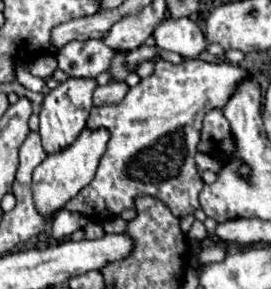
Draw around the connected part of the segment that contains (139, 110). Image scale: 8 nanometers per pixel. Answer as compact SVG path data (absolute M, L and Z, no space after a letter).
M199 58L185 60L175 66L165 60L155 62L155 74L143 78L141 84L129 88L119 106L93 108L89 122L111 132L107 150L99 162L97 174L75 198L65 204L65 210L87 216L89 220L109 220L121 210L133 208L133 198L149 194L165 202L171 212L181 218L199 208L199 192L203 180L195 166L201 120L209 102L223 108L235 86L247 72L227 62L203 62Z

